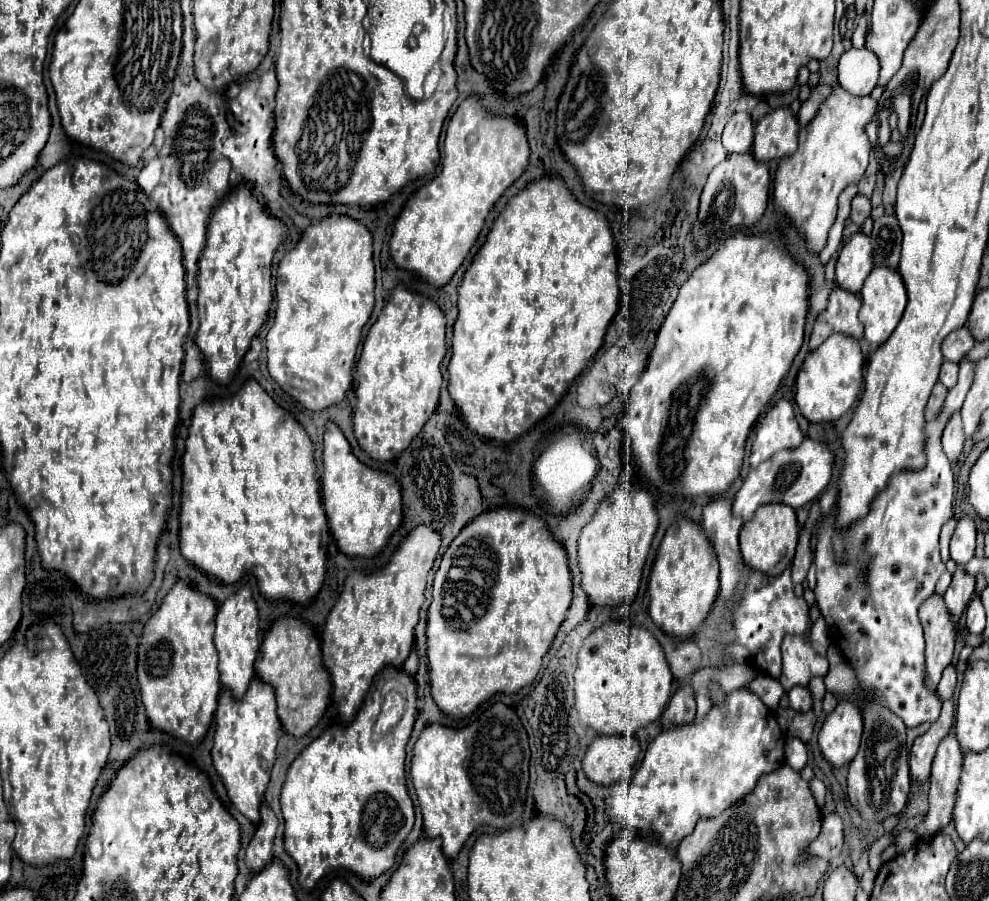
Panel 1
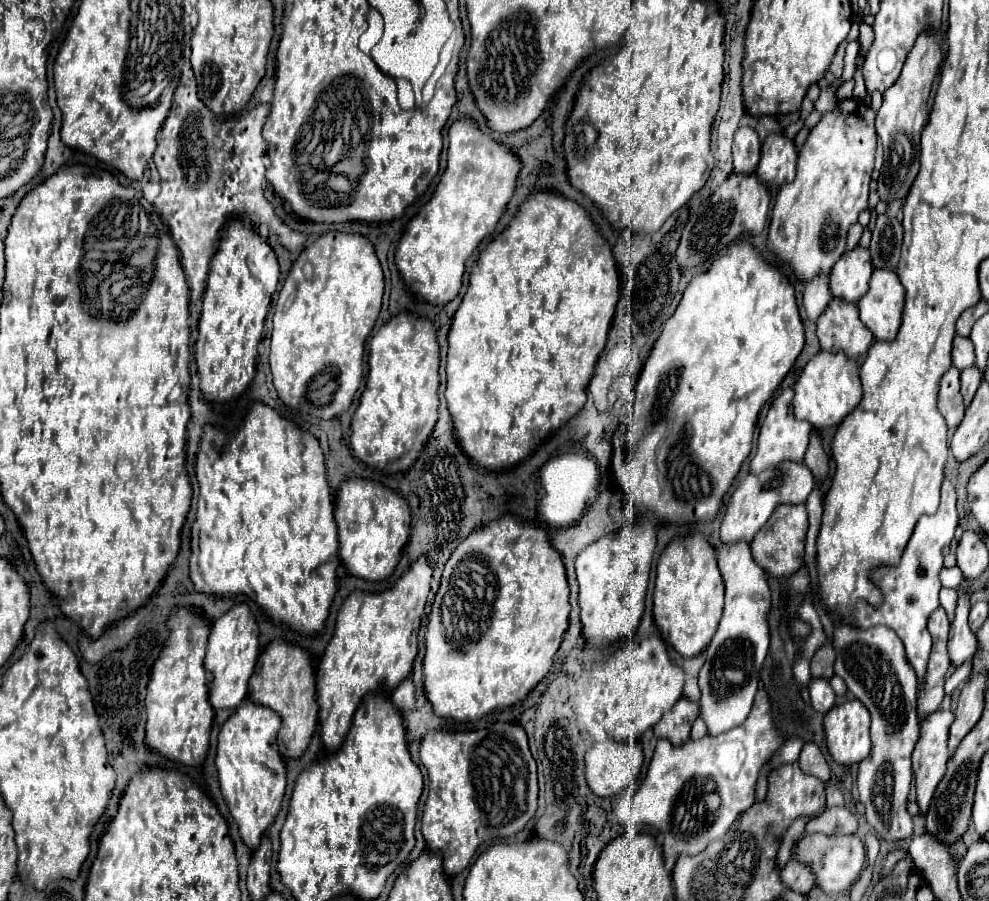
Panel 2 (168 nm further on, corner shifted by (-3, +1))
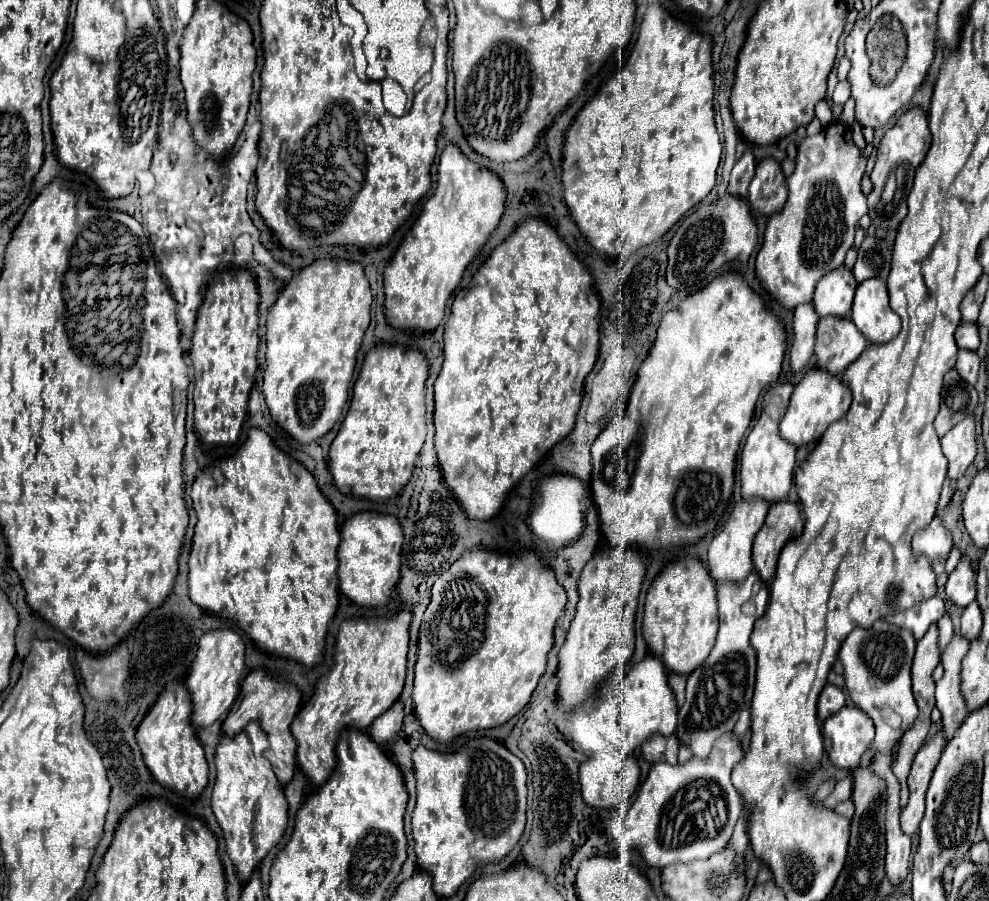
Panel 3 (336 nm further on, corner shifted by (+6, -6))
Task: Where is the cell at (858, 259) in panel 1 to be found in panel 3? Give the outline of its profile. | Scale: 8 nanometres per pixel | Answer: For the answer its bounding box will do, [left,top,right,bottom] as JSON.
[814,264,858,318]

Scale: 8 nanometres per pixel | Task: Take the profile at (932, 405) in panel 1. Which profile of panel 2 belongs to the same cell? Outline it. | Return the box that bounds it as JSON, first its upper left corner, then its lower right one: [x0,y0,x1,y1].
[939,367,965,431]

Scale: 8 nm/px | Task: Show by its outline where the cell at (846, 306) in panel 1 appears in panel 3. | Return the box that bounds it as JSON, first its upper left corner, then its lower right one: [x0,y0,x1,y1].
[816,316,866,376]

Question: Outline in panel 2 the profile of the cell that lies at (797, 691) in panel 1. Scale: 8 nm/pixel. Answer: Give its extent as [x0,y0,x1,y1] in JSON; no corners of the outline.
[809,679,837,715]

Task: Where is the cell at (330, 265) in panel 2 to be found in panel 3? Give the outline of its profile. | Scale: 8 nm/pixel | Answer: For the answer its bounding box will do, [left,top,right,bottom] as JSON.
[264,258,372,444]

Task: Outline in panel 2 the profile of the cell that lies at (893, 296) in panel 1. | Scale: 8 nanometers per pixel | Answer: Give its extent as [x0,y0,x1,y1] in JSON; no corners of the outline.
[857,269,903,341]

